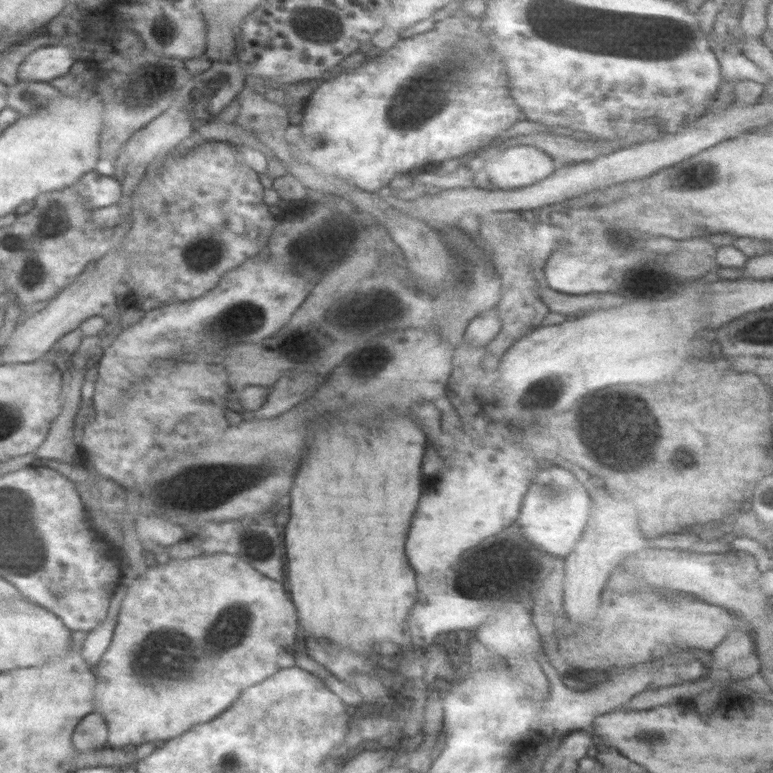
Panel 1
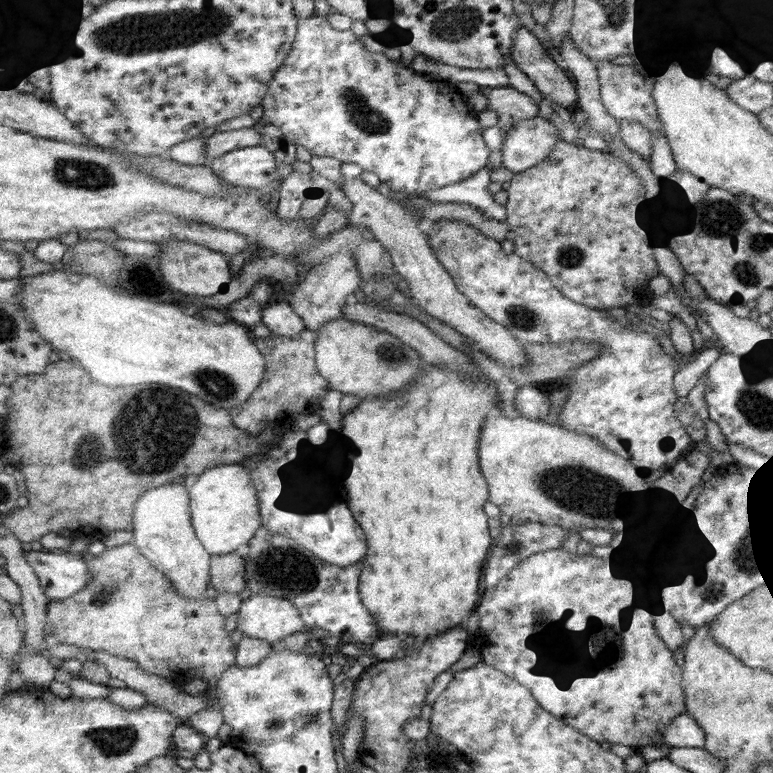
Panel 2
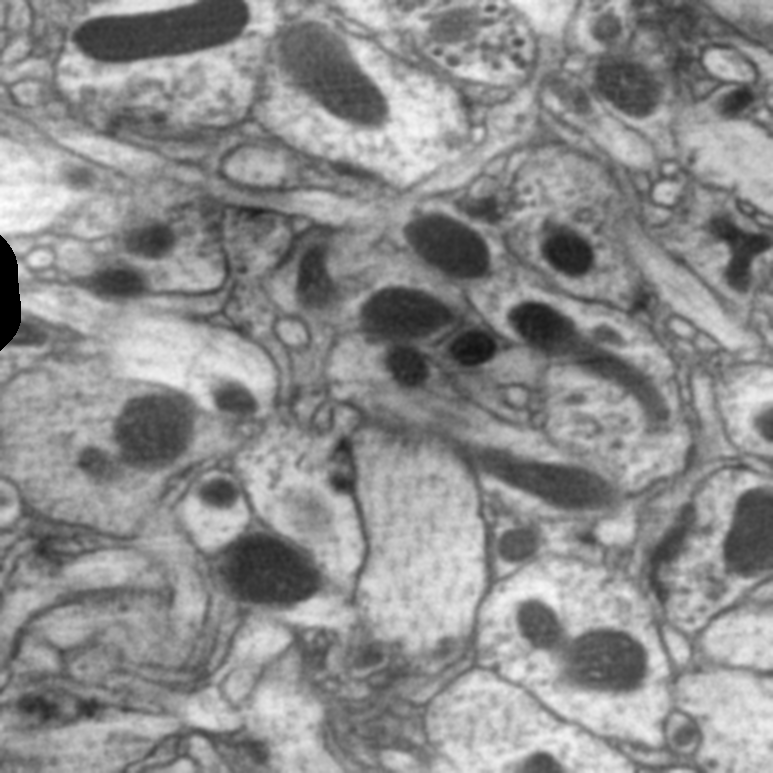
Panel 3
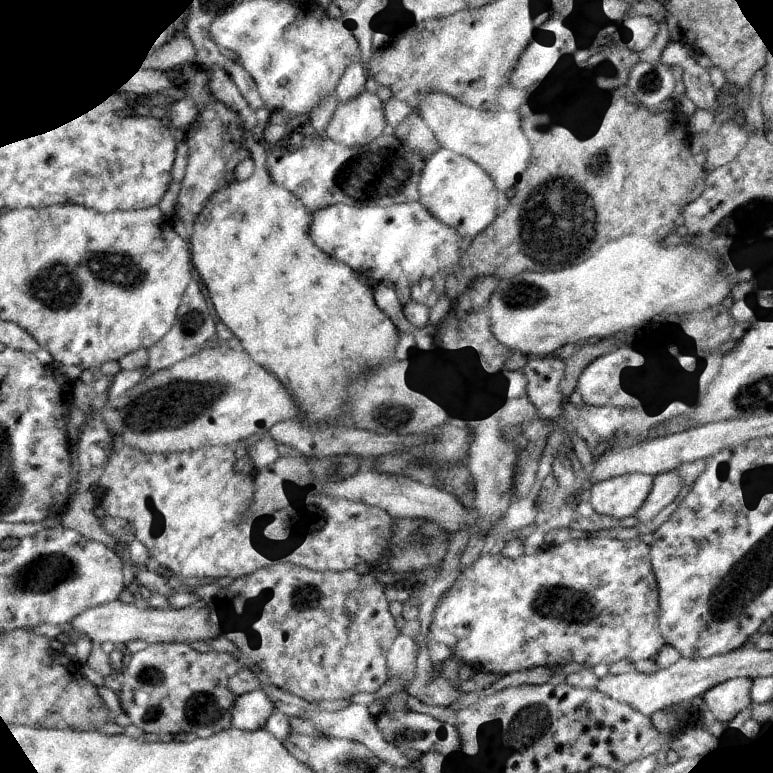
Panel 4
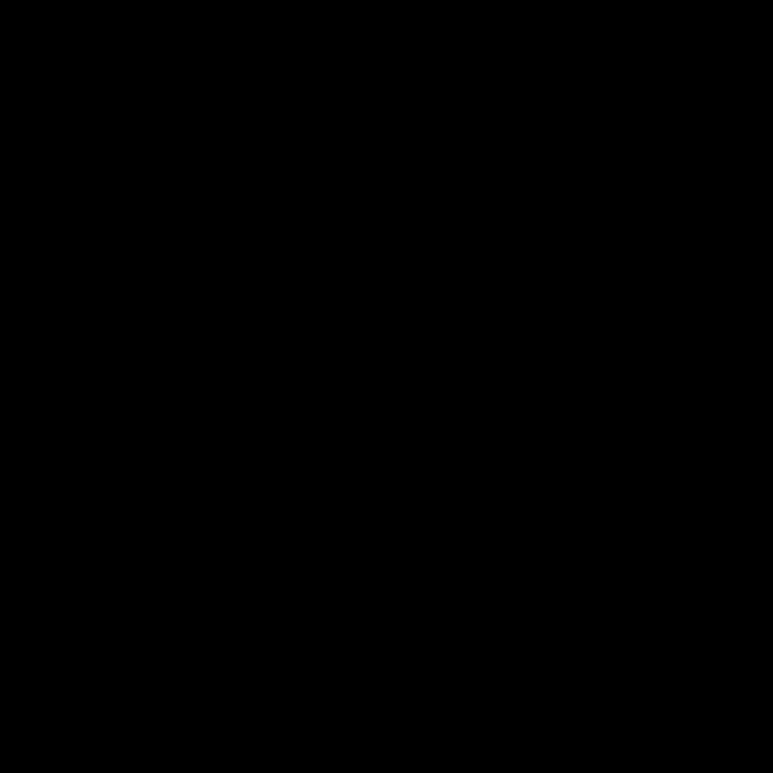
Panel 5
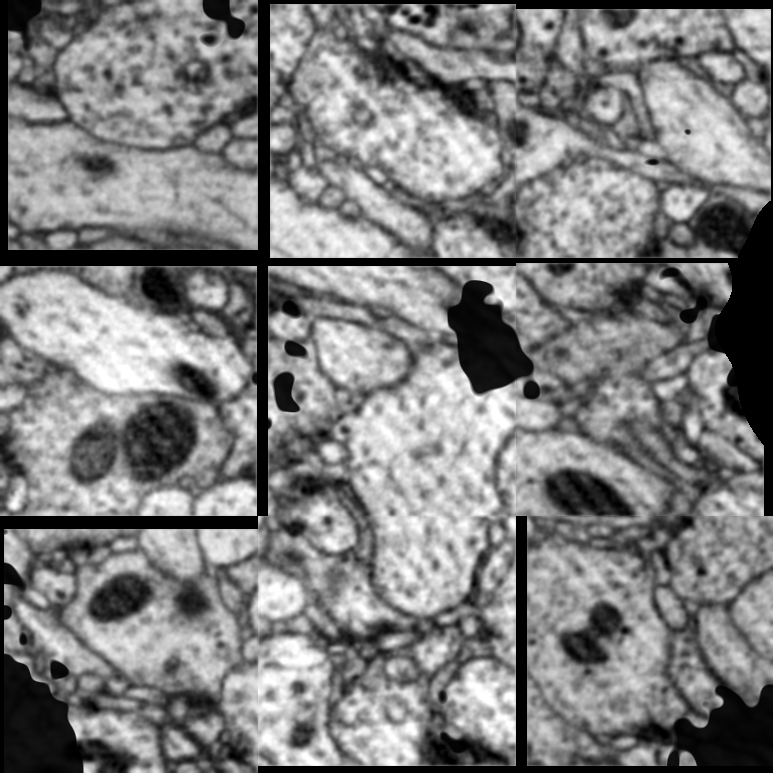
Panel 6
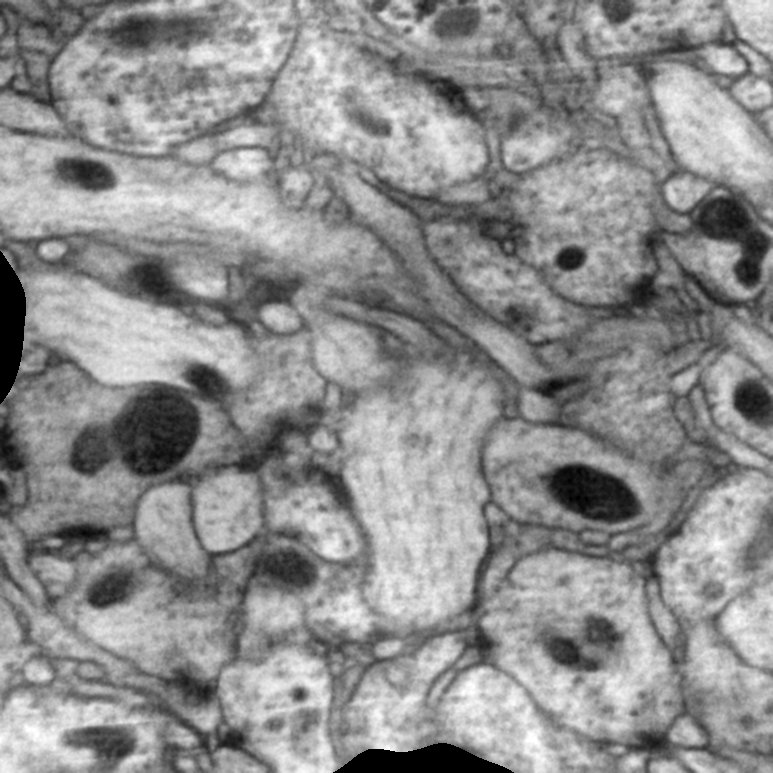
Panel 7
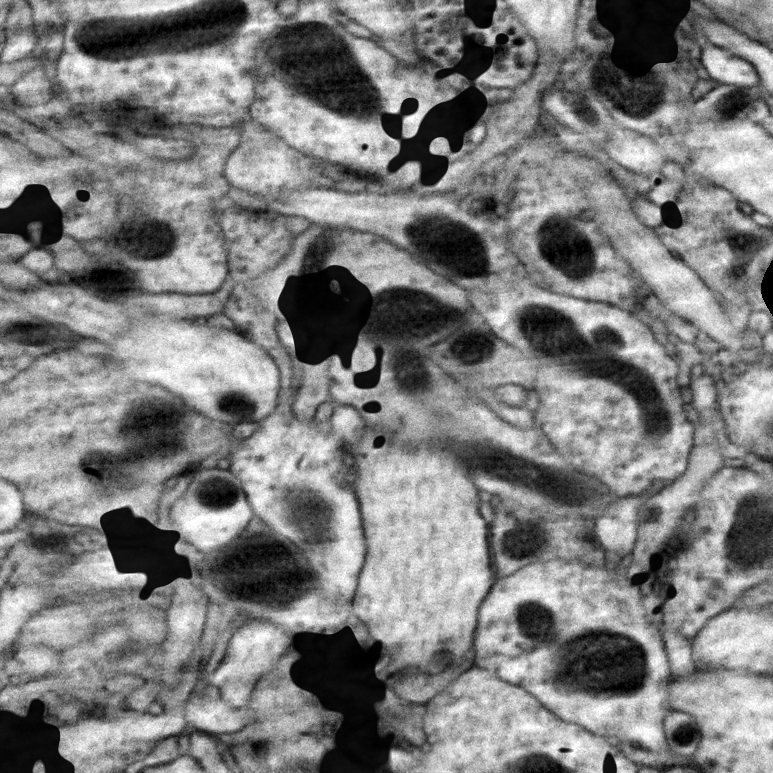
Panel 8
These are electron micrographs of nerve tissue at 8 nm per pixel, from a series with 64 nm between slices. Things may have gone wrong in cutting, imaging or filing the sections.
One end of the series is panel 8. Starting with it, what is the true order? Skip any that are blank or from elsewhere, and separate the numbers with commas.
8, 3, 1, 4, 2, 7, 6

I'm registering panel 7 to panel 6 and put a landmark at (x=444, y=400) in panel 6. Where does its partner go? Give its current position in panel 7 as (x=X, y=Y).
(x=434, y=392)

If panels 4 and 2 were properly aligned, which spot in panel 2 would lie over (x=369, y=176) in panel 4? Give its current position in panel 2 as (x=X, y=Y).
(x=286, y=572)

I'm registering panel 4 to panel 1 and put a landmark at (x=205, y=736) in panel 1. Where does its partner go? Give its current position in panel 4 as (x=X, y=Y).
(x=44, y=194)

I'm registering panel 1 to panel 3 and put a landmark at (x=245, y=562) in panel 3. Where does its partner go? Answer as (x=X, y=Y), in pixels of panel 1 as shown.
(x=527, y=562)

